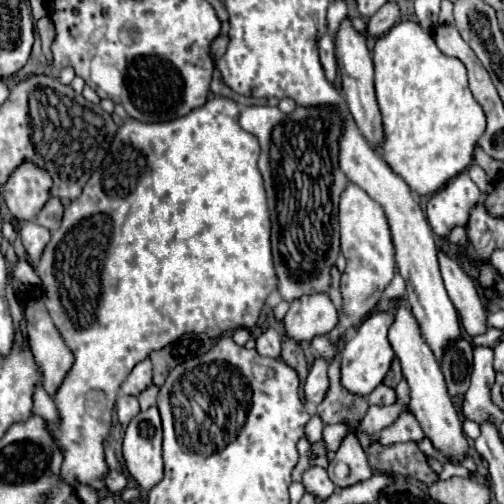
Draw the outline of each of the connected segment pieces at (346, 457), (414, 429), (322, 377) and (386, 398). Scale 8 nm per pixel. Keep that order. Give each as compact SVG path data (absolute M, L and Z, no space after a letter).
M346 422L346 426L348 426L350 432L344 436L344 440L342 440L342 444L336 452L336 458L328 466L330 480L340 488L358 484L358 482L368 480L372 476L368 458L366 458L360 442L356 438L354 424Z
M406 412L406 414L402 414L394 424L390 424L390 426L384 428L384 430L380 430L376 442L378 442L378 444L384 444L384 446L390 446L390 444L410 442L410 440L418 442L418 440L422 440L422 438L424 438L424 432L422 432L418 420L416 420L410 412Z
M316 358L312 370L310 370L308 378L306 378L306 384L304 384L304 398L306 398L306 402L320 404L322 398L326 396L326 392L328 392L326 370L328 370L328 362Z
M380 384L380 386L368 396L368 400L370 400L370 404L394 404L394 402L396 402L396 390Z

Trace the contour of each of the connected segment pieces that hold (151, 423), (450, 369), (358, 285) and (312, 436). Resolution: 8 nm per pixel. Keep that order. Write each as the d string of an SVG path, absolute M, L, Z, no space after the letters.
M156 406L132 418L124 434L122 454L130 476L142 490L150 490L162 480L162 424Z
M464 338L454 342L440 362L442 374L446 376L446 386L450 396L460 396L470 386L472 372L472 344Z
M348 184L340 198L340 242L342 242L342 254L346 258L346 270L342 274L342 320L338 326L330 332L334 342L342 336L354 330L362 322L364 316L370 314L370 310L376 306L382 290L392 282L396 274L396 262L394 262L394 244L390 226L386 220L384 210L378 202L374 202L362 188L356 184Z
M312 416L310 422L306 424L306 440L310 444L316 444L322 438L322 428L324 428L324 422L320 420L320 416Z

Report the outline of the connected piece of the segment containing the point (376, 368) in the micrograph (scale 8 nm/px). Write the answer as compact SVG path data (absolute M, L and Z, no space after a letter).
M372 312L358 328L358 332L348 338L342 350L342 384L348 392L368 396L388 374L394 360L394 350L388 342L388 328L394 322L394 312Z

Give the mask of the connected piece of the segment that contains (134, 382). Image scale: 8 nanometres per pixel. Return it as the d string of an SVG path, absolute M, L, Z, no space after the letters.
M150 358L138 362L134 366L134 370L130 372L130 376L126 378L126 382L122 384L122 392L124 394L132 394L138 396L142 390L146 390L152 384L152 362Z

